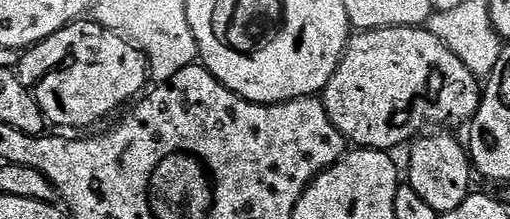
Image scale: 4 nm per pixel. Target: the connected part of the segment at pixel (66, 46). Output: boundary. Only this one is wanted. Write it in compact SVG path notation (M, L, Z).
M82 26L64 27L23 51L22 61L16 64L22 85L34 93L47 121L62 128L86 128L112 115L121 104L129 105L148 84L146 57L121 32L89 32L78 27Z

